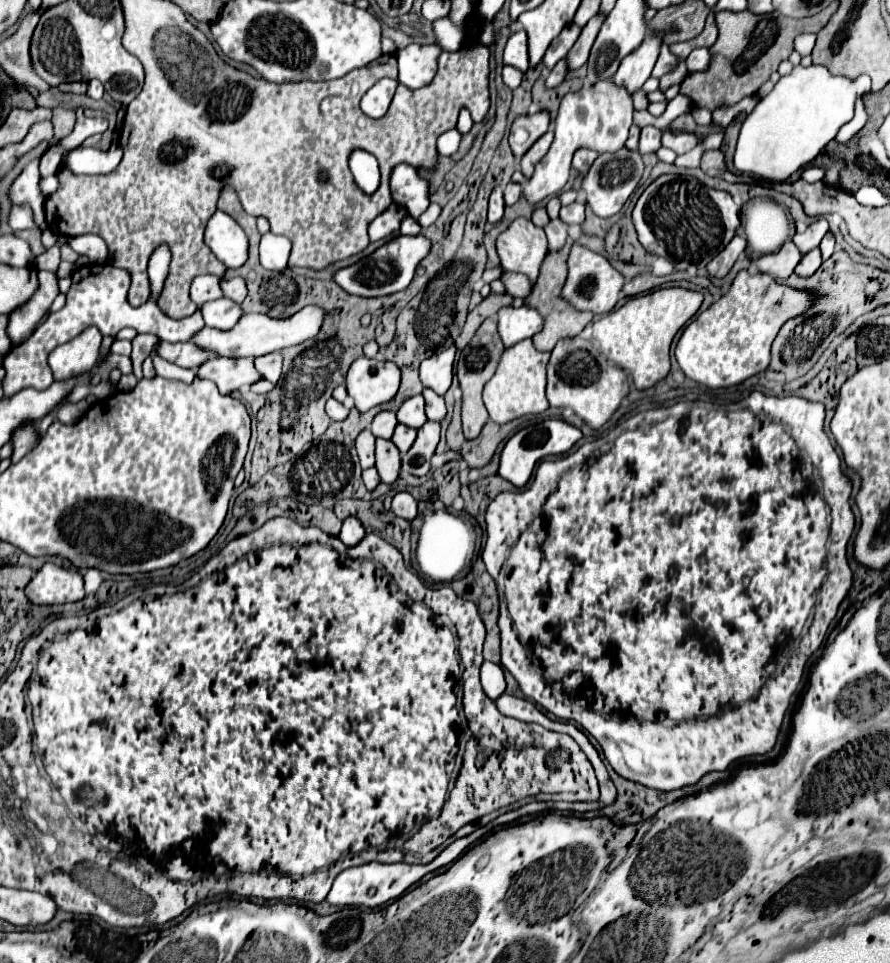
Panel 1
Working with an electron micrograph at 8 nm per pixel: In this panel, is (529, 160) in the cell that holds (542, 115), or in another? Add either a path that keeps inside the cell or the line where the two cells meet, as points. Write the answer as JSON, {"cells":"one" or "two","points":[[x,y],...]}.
{"cells":"two","points":[[518,161],[551,127]]}

